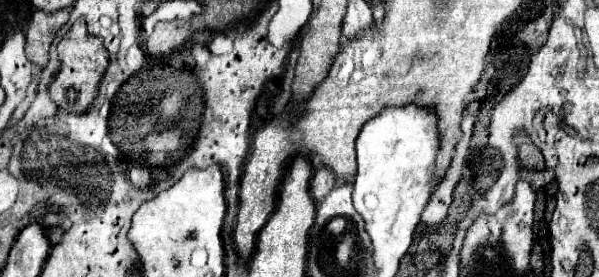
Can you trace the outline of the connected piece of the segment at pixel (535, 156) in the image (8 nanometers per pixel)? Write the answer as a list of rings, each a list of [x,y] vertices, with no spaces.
[[[518,134],[518,144],[520,144],[520,160],[526,170],[544,170],[544,158],[542,152],[530,142],[526,134]]]

